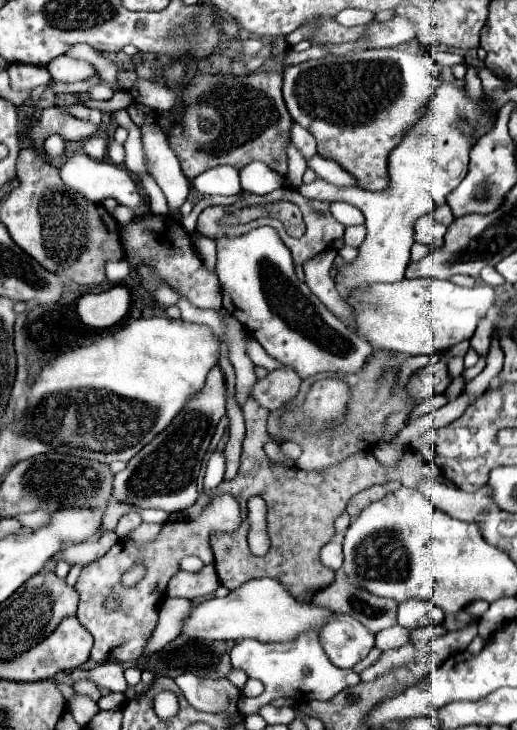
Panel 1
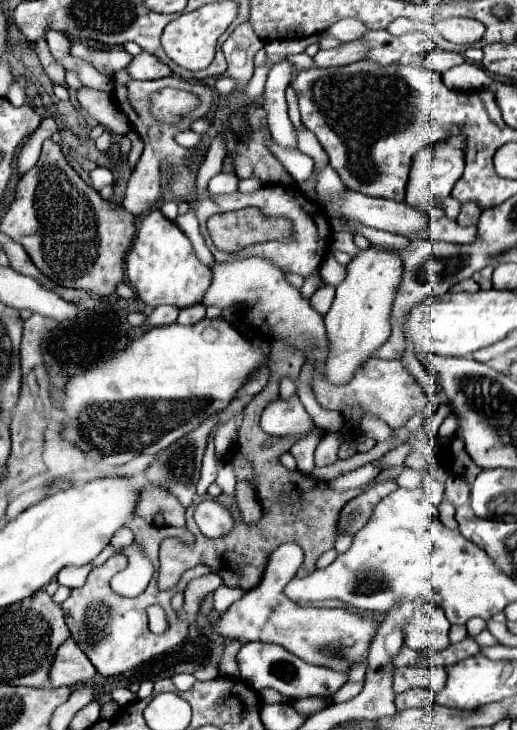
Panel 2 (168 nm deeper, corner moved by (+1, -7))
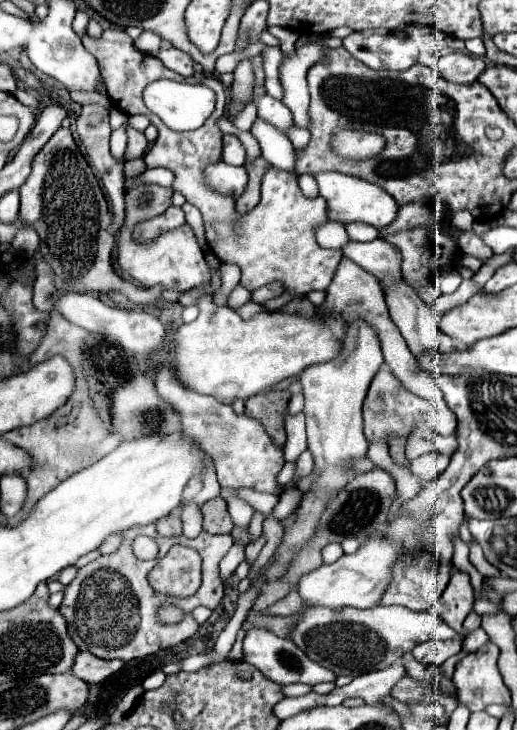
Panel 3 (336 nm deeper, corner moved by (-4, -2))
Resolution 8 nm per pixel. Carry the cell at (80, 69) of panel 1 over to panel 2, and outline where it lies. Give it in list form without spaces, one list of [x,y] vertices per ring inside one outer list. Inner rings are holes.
[[[141,52],[139,56],[135,56],[127,66],[125,66],[127,74],[135,80],[155,80],[161,76],[171,76],[173,72],[169,70],[169,66],[165,66],[161,60],[149,56],[147,52]]]

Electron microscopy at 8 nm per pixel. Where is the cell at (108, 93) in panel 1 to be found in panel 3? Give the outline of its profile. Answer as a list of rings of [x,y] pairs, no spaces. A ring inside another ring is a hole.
[[[78,10],[76,12],[76,16],[73,21],[73,29],[75,33],[79,36],[82,37],[83,34],[86,33],[87,25],[89,23],[89,16],[86,12],[82,10]]]

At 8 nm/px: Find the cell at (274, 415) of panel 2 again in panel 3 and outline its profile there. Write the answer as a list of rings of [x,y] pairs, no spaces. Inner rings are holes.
[[[304,413],[300,415],[286,415],[286,445],[284,445],[284,459],[296,461],[296,457],[306,449],[306,427],[304,427]]]

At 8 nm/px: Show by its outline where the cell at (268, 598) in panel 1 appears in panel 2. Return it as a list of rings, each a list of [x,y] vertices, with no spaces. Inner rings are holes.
[[[281,544],[269,558],[263,582],[253,590],[245,592],[243,598],[233,602],[213,624],[213,630],[215,634],[229,640],[237,638],[241,642],[279,644],[309,664],[319,664],[339,672],[347,672],[347,666],[367,656],[369,644],[377,632],[377,624],[369,618],[359,618],[357,614],[345,608],[313,608],[297,606],[295,602],[291,602],[283,590],[299,570],[301,562],[303,550],[297,544]]]

